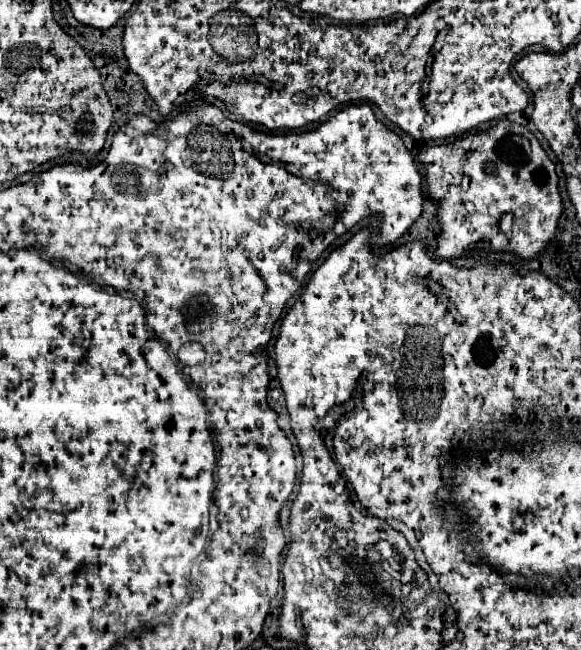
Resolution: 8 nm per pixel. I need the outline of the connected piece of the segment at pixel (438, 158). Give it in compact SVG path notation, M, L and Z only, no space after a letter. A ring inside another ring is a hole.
M499 120L493 128L467 134L453 144L425 146L417 158L425 170L429 198L439 202L441 234L435 258L463 258L469 246L489 242L495 252L511 252L521 260L533 260L555 238L563 212L555 164L525 126ZM463 176L469 176L467 190L461 188ZM505 214L515 218L509 232L499 228L499 220Z

